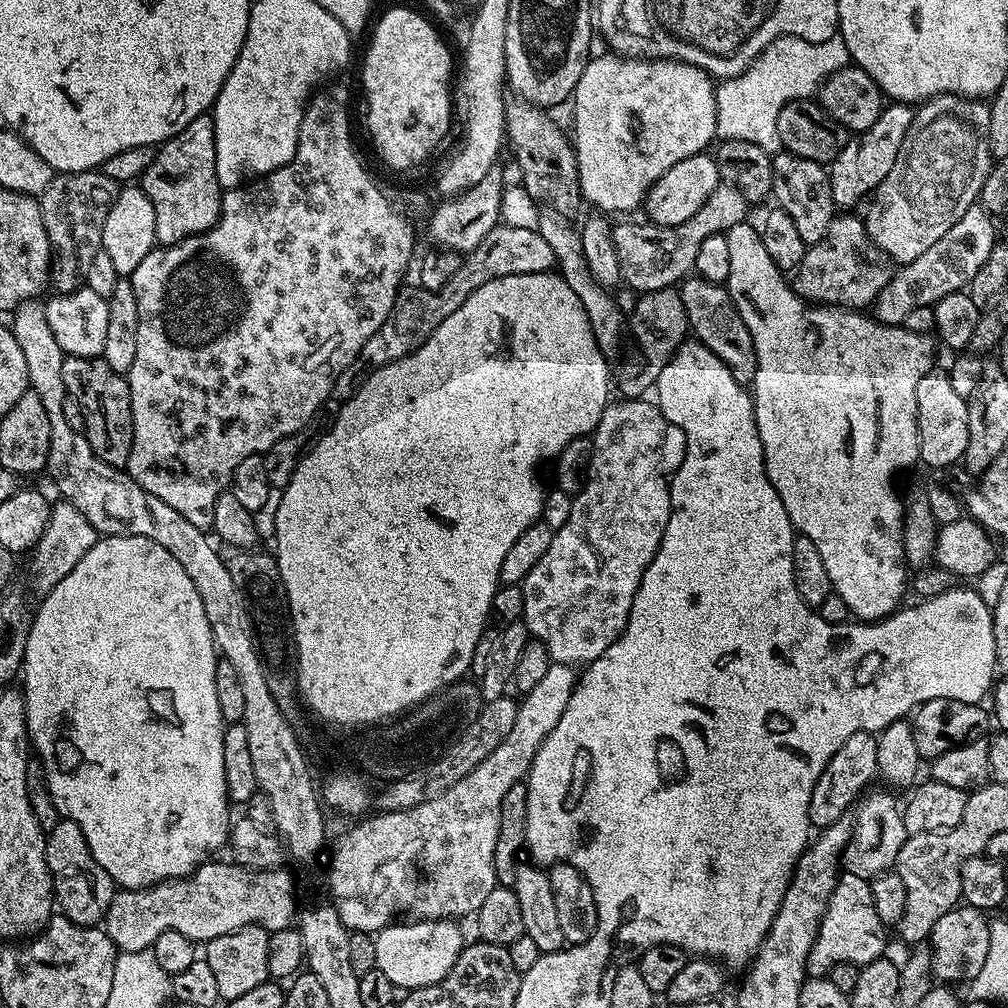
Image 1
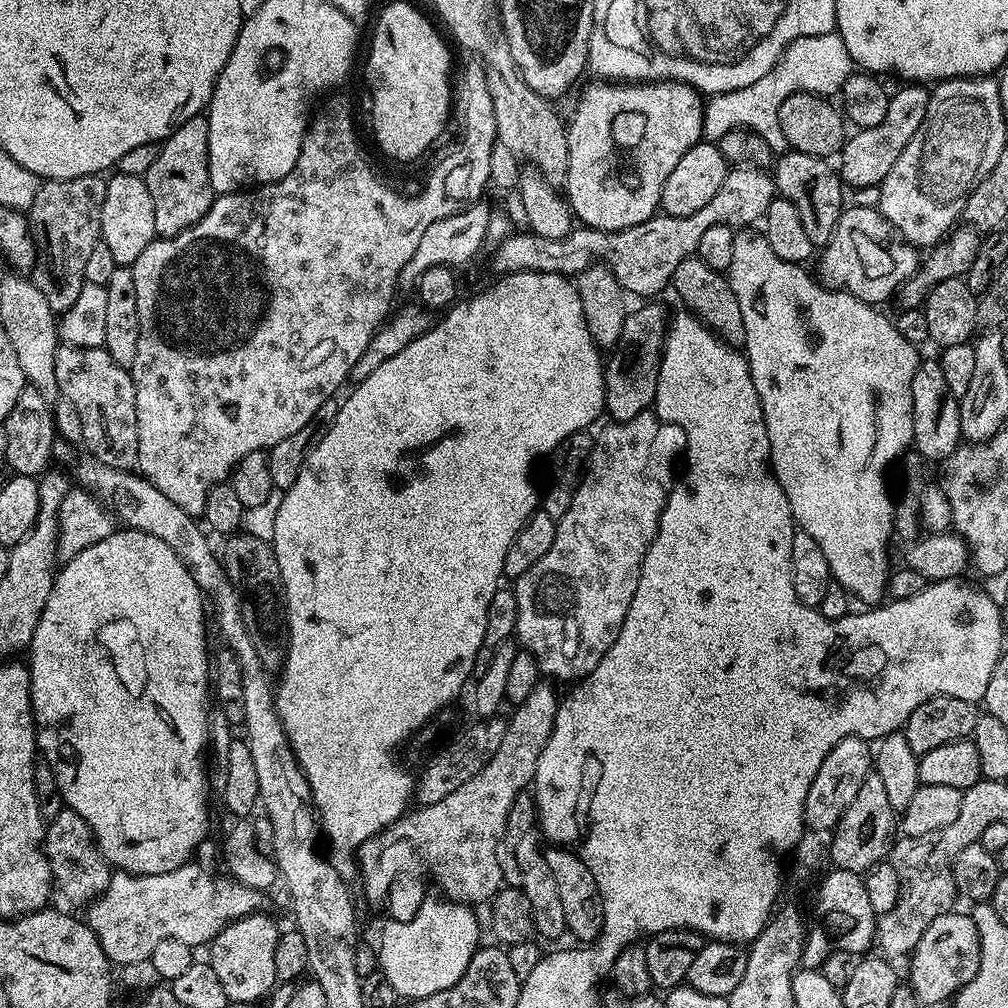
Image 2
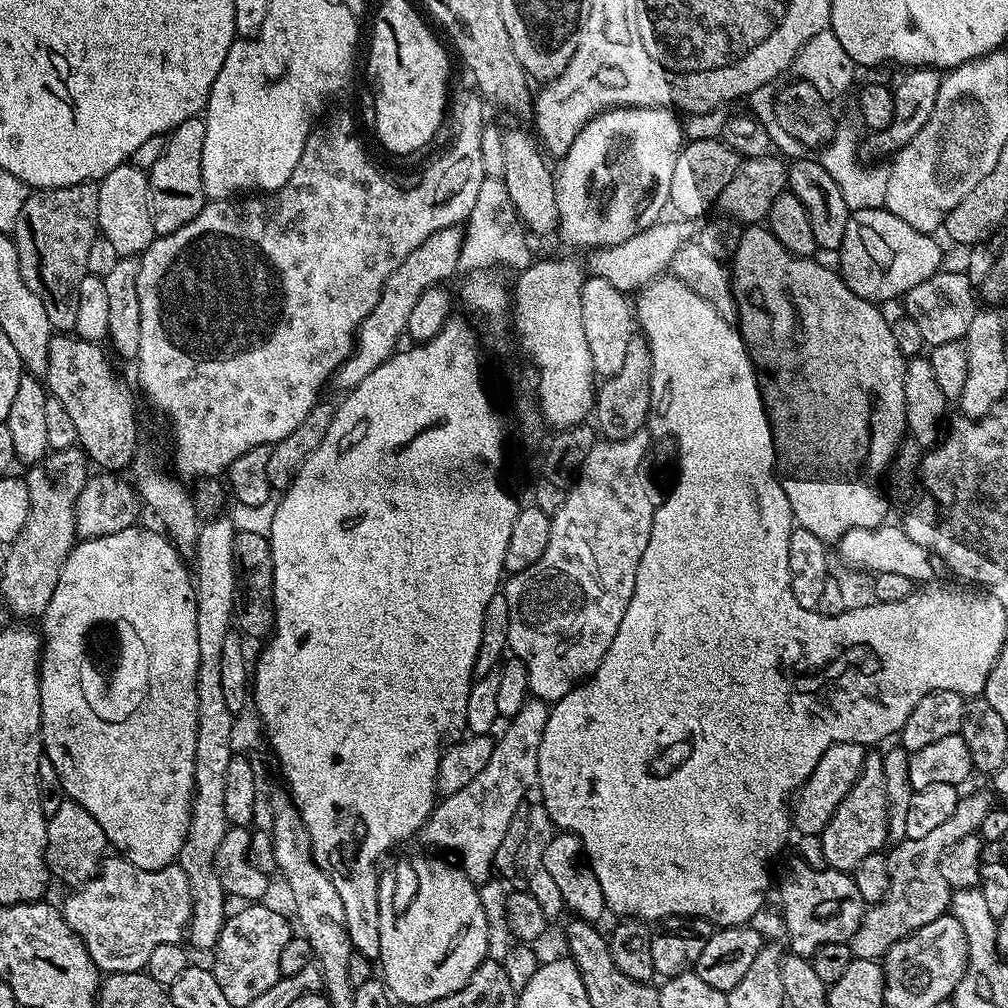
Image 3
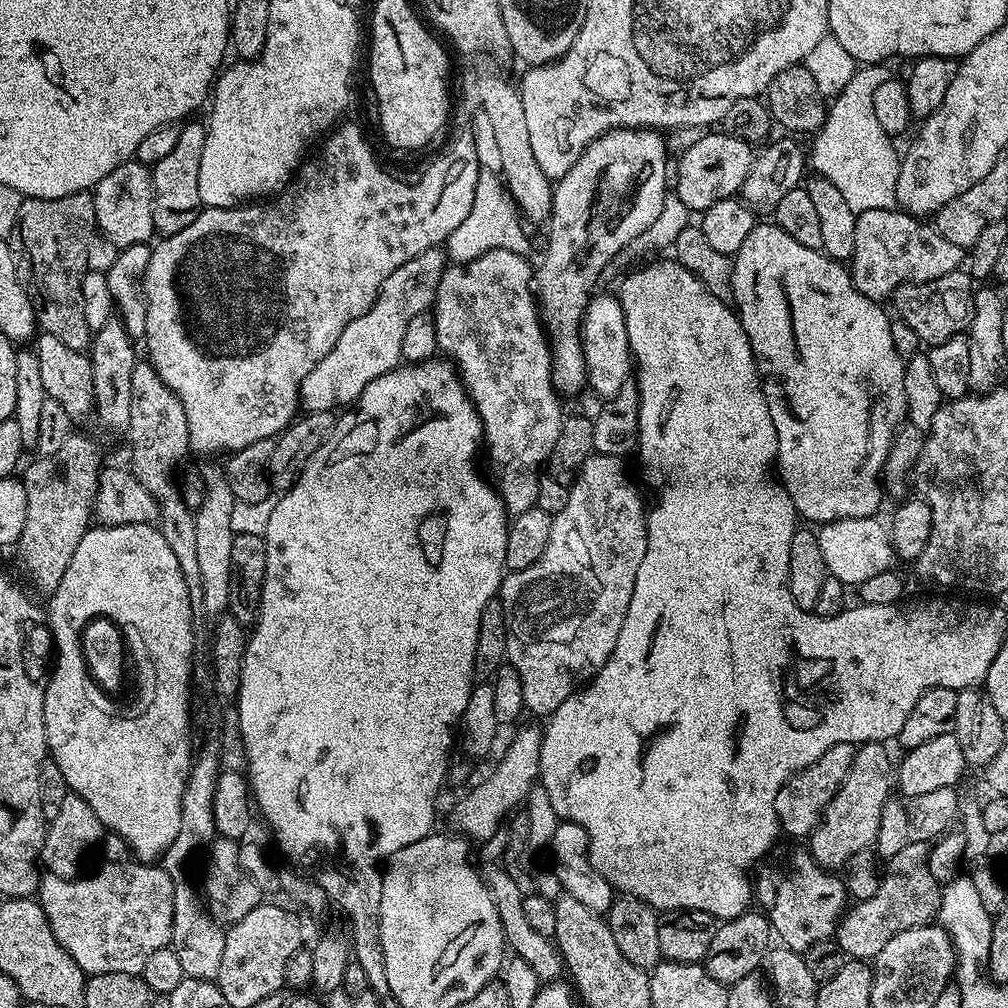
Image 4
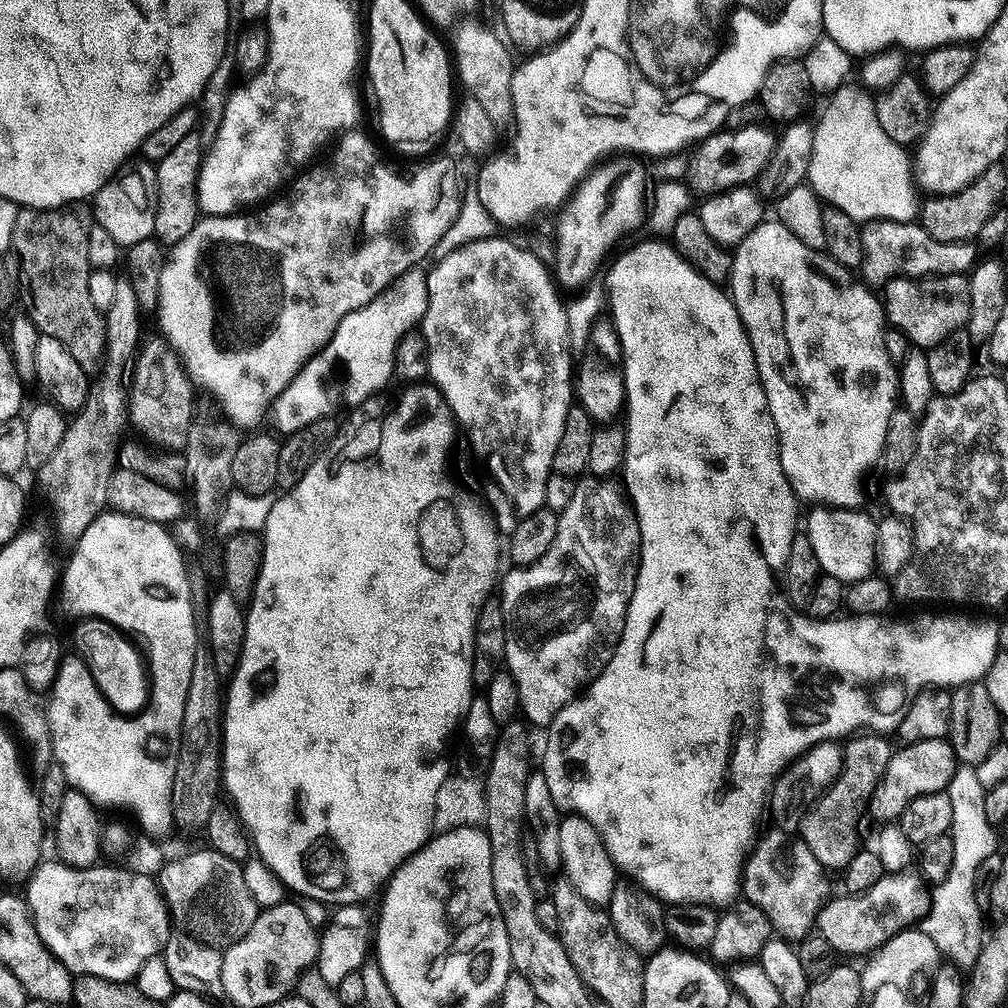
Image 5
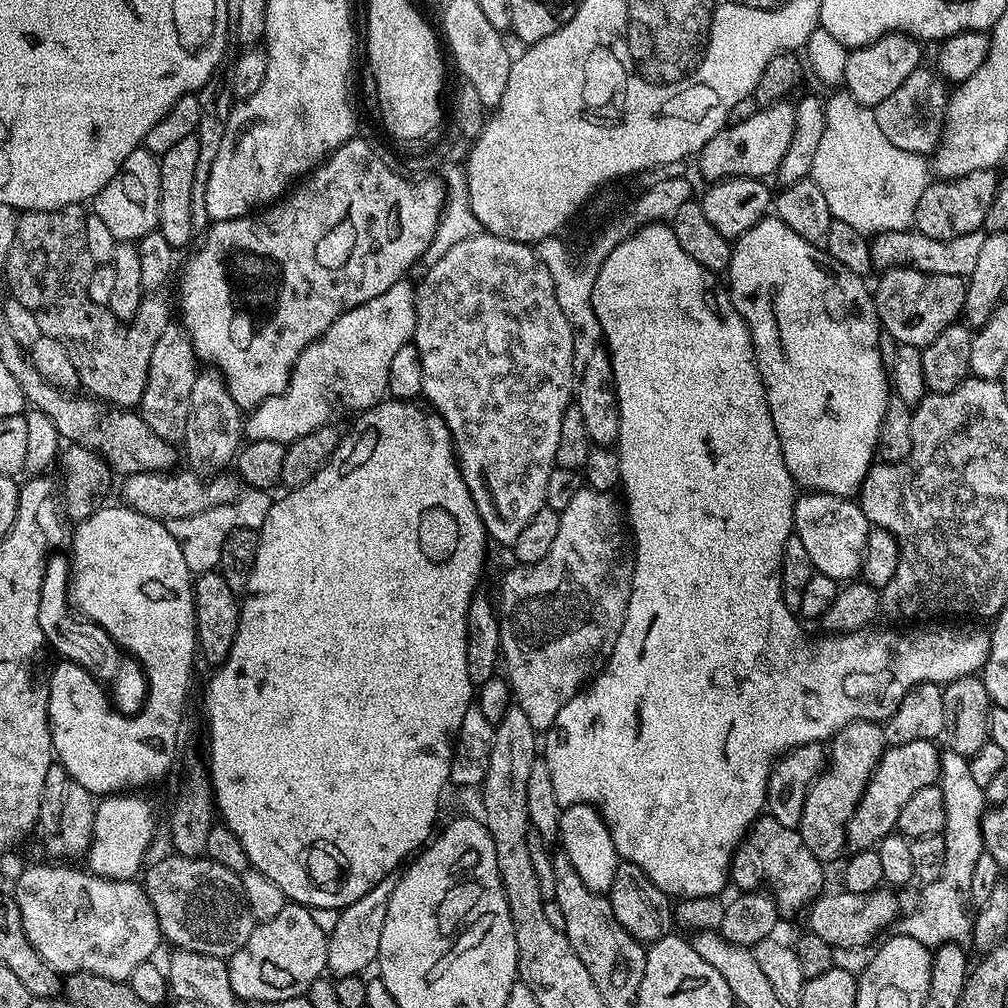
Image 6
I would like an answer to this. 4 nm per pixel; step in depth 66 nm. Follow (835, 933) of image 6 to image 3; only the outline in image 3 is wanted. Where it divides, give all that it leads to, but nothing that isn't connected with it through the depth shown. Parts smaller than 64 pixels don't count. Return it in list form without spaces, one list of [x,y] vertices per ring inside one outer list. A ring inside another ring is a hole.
[[[972,792],[961,795],[958,806],[942,826],[938,826],[931,834],[922,838],[903,839],[895,845],[893,852],[887,853],[890,870],[890,890],[876,904],[865,911],[864,920],[851,938],[852,954],[857,960],[883,961],[884,955],[902,938],[912,932],[922,930],[934,918],[945,915],[949,911],[953,889],[948,887],[946,877],[942,875],[940,859],[954,842],[962,842],[962,838],[975,836],[982,826],[982,818],[992,811],[994,801],[984,792]]]

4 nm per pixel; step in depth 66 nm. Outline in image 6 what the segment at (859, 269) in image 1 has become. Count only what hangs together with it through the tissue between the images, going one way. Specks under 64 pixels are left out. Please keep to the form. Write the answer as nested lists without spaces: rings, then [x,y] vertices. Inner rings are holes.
[[[903,228],[889,232],[877,232],[871,237],[872,267],[876,270],[885,268],[902,268],[911,266],[919,272],[930,274],[950,274],[966,278],[974,270],[978,262],[978,253],[982,251],[985,233],[983,231],[962,234],[958,238],[939,240],[926,234]]]

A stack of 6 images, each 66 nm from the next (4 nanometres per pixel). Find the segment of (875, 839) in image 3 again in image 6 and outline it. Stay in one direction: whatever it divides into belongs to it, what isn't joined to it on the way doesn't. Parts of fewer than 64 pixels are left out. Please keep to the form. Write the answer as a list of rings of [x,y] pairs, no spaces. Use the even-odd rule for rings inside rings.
[[[857,718],[853,724],[847,724],[841,732],[831,737],[830,759],[827,761],[824,771],[820,773],[819,778],[808,789],[808,797],[804,800],[802,806],[802,818],[798,829],[802,834],[802,842],[806,842],[808,849],[822,862],[829,862],[828,860],[834,859],[840,851],[842,853],[845,851],[848,839],[848,823],[866,790],[866,786],[870,782],[872,771],[875,770],[882,758],[885,747],[884,729],[875,720]]]

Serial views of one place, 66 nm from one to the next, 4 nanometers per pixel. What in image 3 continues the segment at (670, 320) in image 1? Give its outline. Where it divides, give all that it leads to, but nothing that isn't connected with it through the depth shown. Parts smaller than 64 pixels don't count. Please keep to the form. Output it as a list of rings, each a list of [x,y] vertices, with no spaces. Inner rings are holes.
[[[633,335],[624,355],[623,365],[612,377],[599,385],[594,405],[594,424],[599,435],[606,440],[630,438],[641,431],[648,423],[650,410],[650,378],[652,377],[652,359],[648,341],[643,335]]]

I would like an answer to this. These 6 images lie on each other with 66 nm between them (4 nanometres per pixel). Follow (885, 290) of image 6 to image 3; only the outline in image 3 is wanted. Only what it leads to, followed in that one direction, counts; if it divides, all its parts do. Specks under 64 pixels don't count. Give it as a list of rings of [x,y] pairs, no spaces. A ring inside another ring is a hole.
[[[941,270],[934,273],[926,282],[918,282],[914,290],[902,297],[902,305],[908,311],[916,332],[928,346],[942,342],[963,340],[970,330],[970,322],[974,322],[974,314],[978,310],[978,292],[968,277],[967,271],[947,272]]]

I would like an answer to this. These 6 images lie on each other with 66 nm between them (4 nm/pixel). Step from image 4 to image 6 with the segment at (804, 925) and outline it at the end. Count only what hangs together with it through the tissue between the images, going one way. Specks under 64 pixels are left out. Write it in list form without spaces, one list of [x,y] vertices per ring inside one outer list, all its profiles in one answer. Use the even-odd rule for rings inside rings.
[[[764,814],[752,825],[742,844],[748,847],[748,852],[740,850],[735,853],[730,869],[731,879],[752,890],[757,887],[756,876],[761,876],[768,883],[767,891],[781,913],[803,909],[825,891],[825,865],[808,849],[806,842],[802,842],[799,830],[783,828],[774,817]]]

